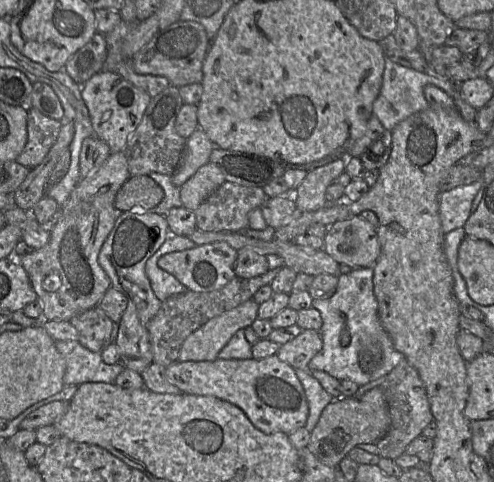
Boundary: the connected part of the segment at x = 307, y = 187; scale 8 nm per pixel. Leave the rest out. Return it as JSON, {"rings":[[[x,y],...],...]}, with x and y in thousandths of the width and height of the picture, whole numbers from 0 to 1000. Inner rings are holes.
{"rings":[[[678,328],[646,346],[628,351],[591,400],[603,440],[644,438],[664,425],[658,398],[664,384],[698,357],[702,328]]]}

